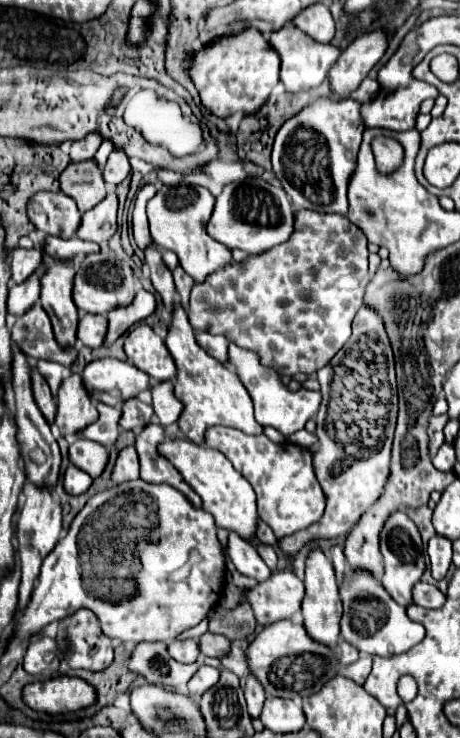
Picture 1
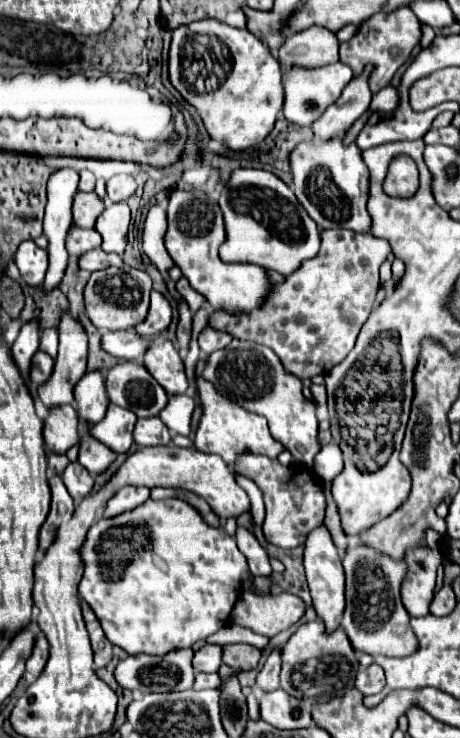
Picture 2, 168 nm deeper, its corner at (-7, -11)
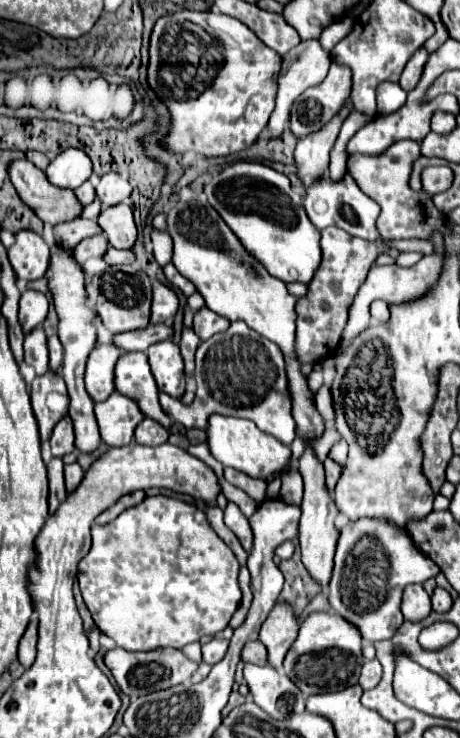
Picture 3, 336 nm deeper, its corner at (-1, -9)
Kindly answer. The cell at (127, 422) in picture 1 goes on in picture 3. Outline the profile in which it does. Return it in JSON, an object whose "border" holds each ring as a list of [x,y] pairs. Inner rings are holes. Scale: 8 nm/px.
{"border":[[[144,419],[138,427],[136,427],[136,441],[140,445],[148,445],[148,447],[156,447],[160,443],[166,443],[170,437],[170,433],[156,421],[152,419]]]}

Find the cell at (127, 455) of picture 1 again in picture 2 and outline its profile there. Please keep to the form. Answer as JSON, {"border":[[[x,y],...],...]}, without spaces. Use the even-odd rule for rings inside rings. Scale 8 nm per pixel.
{"border":[[[122,487],[122,491],[118,491],[118,495],[114,495],[114,499],[108,501],[104,517],[114,517],[118,513],[130,511],[138,507],[140,503],[148,501],[149,498],[150,489],[148,487]]]}

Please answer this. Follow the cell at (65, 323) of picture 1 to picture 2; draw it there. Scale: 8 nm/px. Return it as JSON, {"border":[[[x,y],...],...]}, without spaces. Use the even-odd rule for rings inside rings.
{"border":[[[68,311],[62,313],[60,323],[58,323],[58,337],[60,337],[60,347],[58,347],[58,357],[56,357],[56,365],[54,365],[54,373],[52,377],[38,387],[36,395],[38,399],[46,405],[62,405],[62,403],[72,403],[72,389],[78,383],[78,379],[86,373],[86,357],[88,357],[88,335],[84,331],[84,325],[74,319]]]}

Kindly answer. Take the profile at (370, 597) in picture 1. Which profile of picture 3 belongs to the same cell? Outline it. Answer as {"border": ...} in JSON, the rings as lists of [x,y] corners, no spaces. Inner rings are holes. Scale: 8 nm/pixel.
{"border":[[[364,517],[342,527],[328,587],[330,607],[346,621],[354,623],[364,639],[382,641],[390,639],[404,621],[400,613],[404,587],[436,577],[438,567],[398,525],[384,519],[370,519]]]}

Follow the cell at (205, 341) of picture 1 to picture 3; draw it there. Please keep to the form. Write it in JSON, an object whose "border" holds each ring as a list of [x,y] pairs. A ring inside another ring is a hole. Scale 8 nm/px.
{"border":[[[202,307],[200,311],[194,313],[194,333],[206,341],[210,339],[214,333],[220,333],[220,331],[226,331],[230,325],[228,319],[212,313],[212,309],[208,307]]]}

